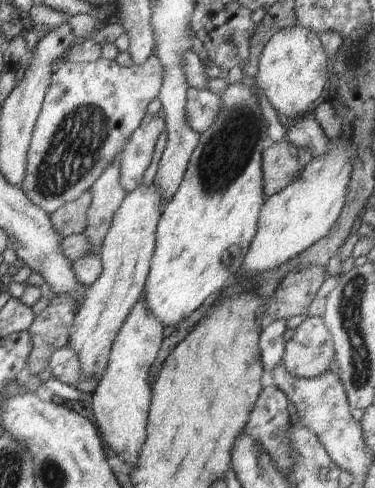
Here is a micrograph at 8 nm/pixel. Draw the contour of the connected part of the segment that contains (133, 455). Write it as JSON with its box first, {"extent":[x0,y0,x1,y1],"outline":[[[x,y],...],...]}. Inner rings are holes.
{"extent":[91,296,164,466],"outline":[[[144,296],[126,316],[114,344],[110,350],[108,368],[98,387],[92,393],[91,408],[96,417],[98,431],[106,446],[124,460],[126,466],[134,466],[140,448],[146,442],[146,426],[151,404],[151,385],[148,381],[150,368],[160,352],[164,341],[163,326],[156,320],[144,304]]]}

